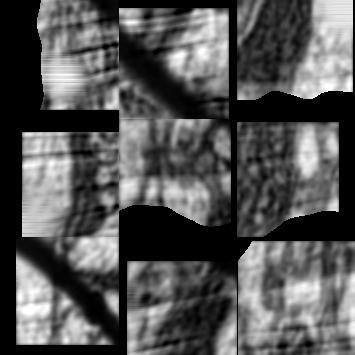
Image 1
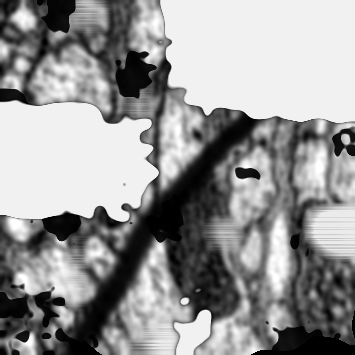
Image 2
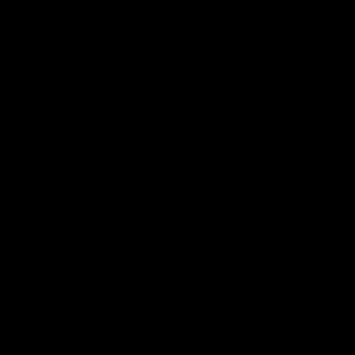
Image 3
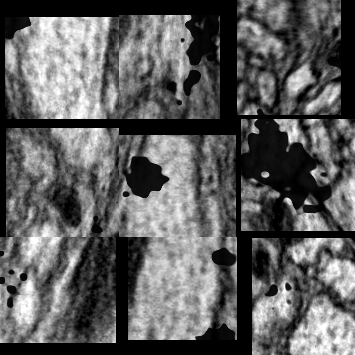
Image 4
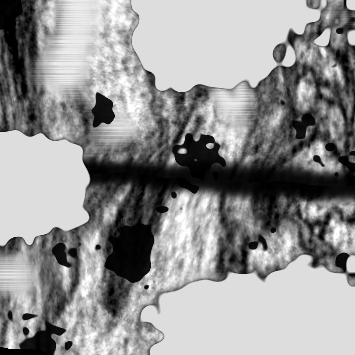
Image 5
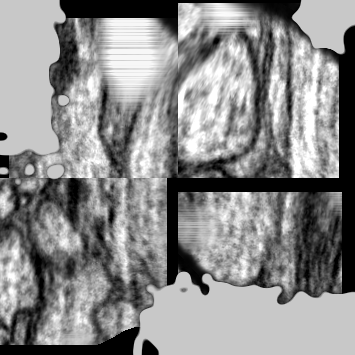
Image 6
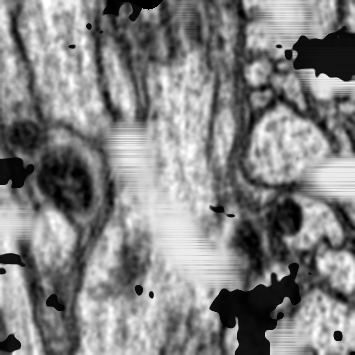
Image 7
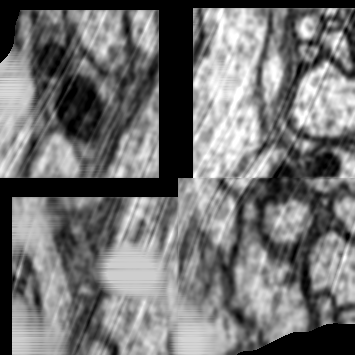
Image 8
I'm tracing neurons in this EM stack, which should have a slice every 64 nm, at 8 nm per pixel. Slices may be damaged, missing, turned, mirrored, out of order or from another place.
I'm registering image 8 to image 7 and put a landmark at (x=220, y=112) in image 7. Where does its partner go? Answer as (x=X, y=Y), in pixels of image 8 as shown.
(x=269, y=59)

